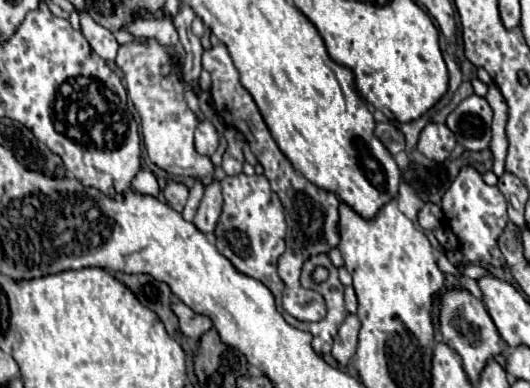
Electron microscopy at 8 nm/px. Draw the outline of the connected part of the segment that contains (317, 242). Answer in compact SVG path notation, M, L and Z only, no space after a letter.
M223 44L203 50L203 70L207 70L211 74L211 98L215 102L217 114L225 120L227 126L235 128L237 132L241 132L245 136L245 140L249 142L259 164L265 168L265 176L271 182L273 192L277 192L277 196L283 202L289 228L287 228L287 238L285 238L287 250L277 262L277 272L279 272L279 268L283 268L289 274L289 280L295 278L295 274L301 276L301 268L309 260L309 256L329 254L333 248L339 246L339 200L335 194L325 192L325 190L317 188L315 184L311 184L303 174L299 174L291 166L291 162L279 150L267 124L263 122L263 118L257 110L255 100L241 86L239 72Z

